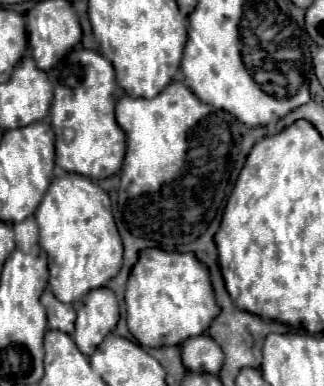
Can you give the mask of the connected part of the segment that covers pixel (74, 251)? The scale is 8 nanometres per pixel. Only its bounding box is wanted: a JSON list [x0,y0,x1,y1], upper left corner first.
[34,174,122,302]

